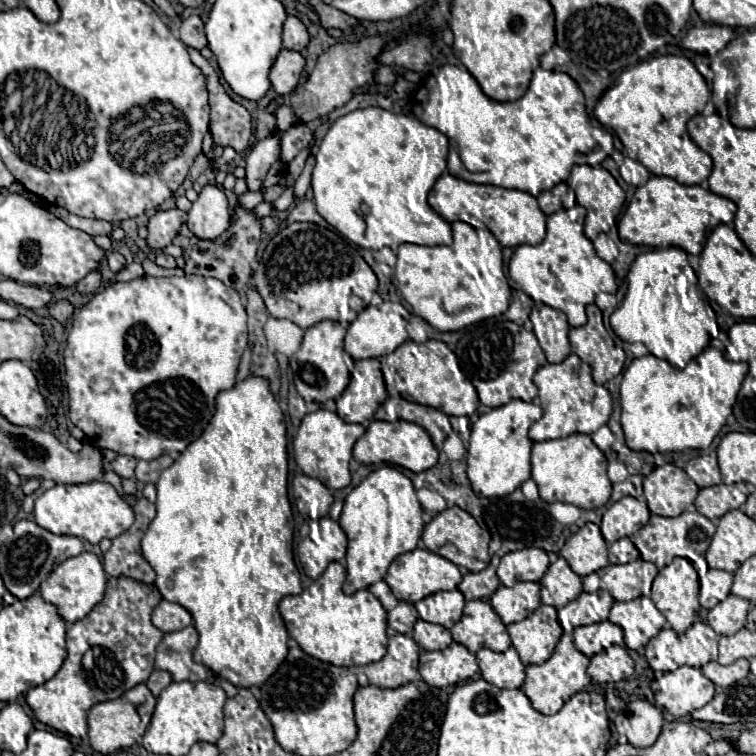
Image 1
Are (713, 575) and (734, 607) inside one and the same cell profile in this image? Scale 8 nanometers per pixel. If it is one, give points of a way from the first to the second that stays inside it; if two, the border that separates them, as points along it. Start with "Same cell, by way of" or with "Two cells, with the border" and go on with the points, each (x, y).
Two cells, with the border (709, 611), (712, 608), (714, 608), (714, 606), (716, 606), (718, 602), (723, 602), (731, 593)

